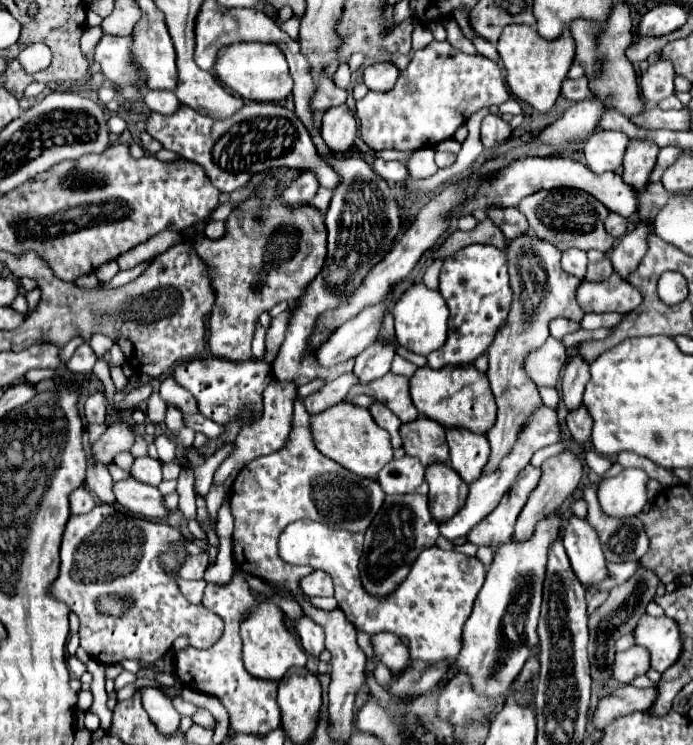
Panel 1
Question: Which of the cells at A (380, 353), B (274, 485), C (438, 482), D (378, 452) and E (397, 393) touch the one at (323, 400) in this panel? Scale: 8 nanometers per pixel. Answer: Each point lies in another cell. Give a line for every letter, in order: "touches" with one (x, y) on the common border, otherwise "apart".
A: touches (356, 375)
B: touches (305, 407)
C: apart
D: touches (328, 408)
E: touches (350, 389)

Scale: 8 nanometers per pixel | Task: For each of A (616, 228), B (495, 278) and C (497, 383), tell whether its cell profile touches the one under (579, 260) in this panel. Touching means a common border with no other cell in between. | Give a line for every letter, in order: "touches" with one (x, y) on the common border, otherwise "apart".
A: apart
B: apart
C: touches (565, 270)

